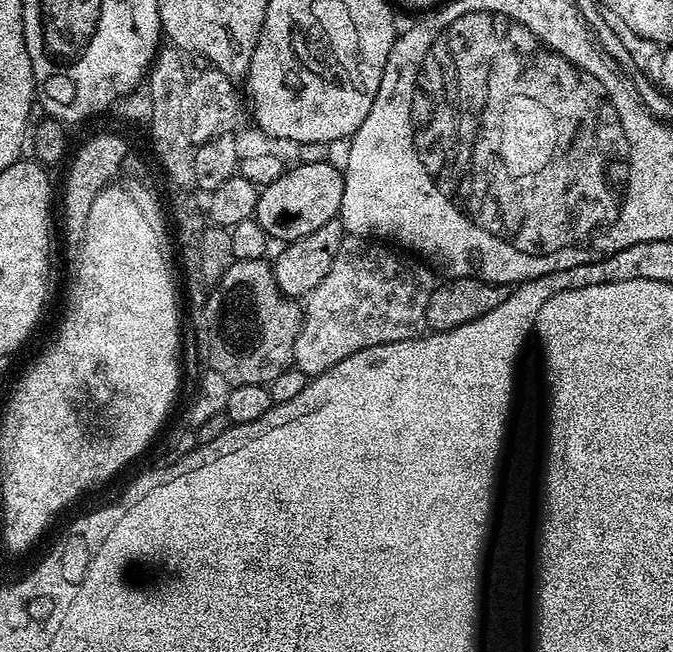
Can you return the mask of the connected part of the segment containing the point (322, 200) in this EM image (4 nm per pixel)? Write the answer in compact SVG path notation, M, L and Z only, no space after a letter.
M327 160L297 163L295 167L289 167L276 181L264 186L258 198L254 219L273 241L291 242L306 238L306 234L314 234L318 226L326 226L326 222L337 219L340 214L344 189L343 171L330 166Z

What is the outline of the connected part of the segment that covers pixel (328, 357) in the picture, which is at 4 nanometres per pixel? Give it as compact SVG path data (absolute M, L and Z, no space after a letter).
M345 235L342 246L338 246L338 258L334 258L334 266L330 266L330 274L326 274L326 278L322 278L322 282L318 282L318 286L314 286L314 290L303 301L304 321L294 342L292 355L295 368L310 378L320 376L338 366L338 362L358 354L358 350L414 340L425 335L426 305L430 303L434 287L433 269L415 259L403 260L391 250L391 247L366 236Z

